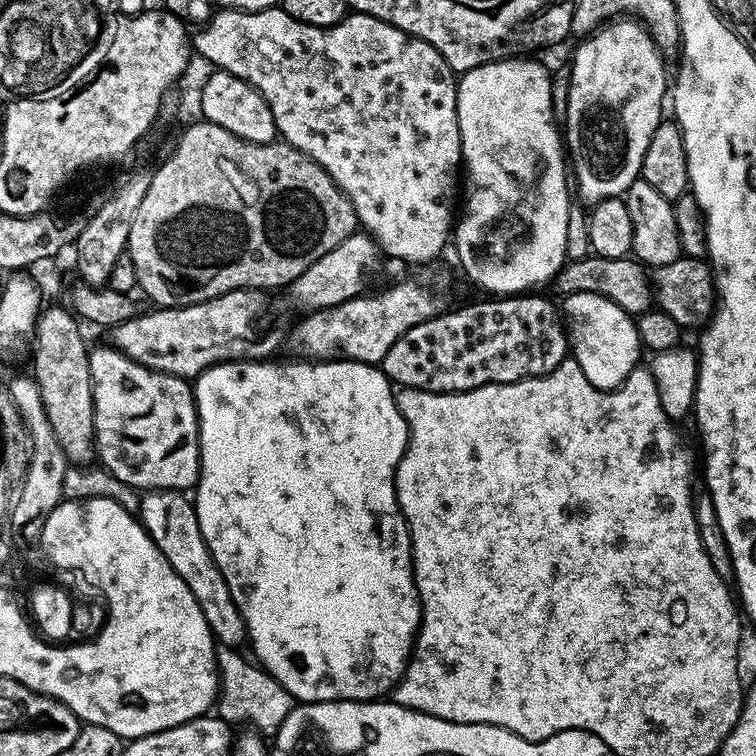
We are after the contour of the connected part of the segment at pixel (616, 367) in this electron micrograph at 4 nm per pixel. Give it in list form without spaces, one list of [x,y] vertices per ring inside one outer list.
[[[570,293],[563,297],[562,319],[568,334],[571,359],[582,366],[586,382],[603,392],[620,387],[641,363],[642,345],[636,320],[622,306],[598,293]]]

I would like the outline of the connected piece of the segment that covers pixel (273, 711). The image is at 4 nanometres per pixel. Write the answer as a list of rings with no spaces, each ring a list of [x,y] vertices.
[[[221,647],[216,653],[216,666],[220,669],[218,716],[227,722],[245,720],[248,723],[245,725],[261,734],[274,734],[284,721],[284,687],[266,669],[261,668],[259,663],[253,662],[247,655],[239,656],[240,654],[237,649],[225,647]]]

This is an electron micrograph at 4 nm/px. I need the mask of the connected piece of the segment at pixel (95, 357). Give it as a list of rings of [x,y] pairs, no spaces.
[[[105,346],[105,348],[93,347],[89,351],[89,372],[93,383],[94,426],[96,427],[96,451],[101,465],[123,484],[129,484],[137,490],[155,490],[168,488],[171,492],[184,492],[195,489],[200,480],[200,420],[196,416],[196,397],[191,383],[183,376],[171,376],[165,372],[155,372],[122,354],[118,349]]]

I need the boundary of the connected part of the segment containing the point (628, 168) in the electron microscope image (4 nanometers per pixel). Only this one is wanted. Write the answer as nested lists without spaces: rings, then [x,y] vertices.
[[[613,18],[600,25],[595,32],[589,32],[579,41],[576,53],[572,56],[572,73],[568,76],[568,105],[564,108],[564,124],[566,129],[566,152],[570,157],[570,168],[574,173],[574,188],[580,191],[580,196],[588,206],[594,205],[600,200],[609,200],[615,196],[623,197],[628,187],[635,180],[641,179],[642,158],[646,158],[646,146],[650,146],[650,138],[656,127],[662,123],[660,107],[666,104],[666,84],[664,88],[664,60],[660,47],[652,41],[652,35],[648,29],[635,18]]]

